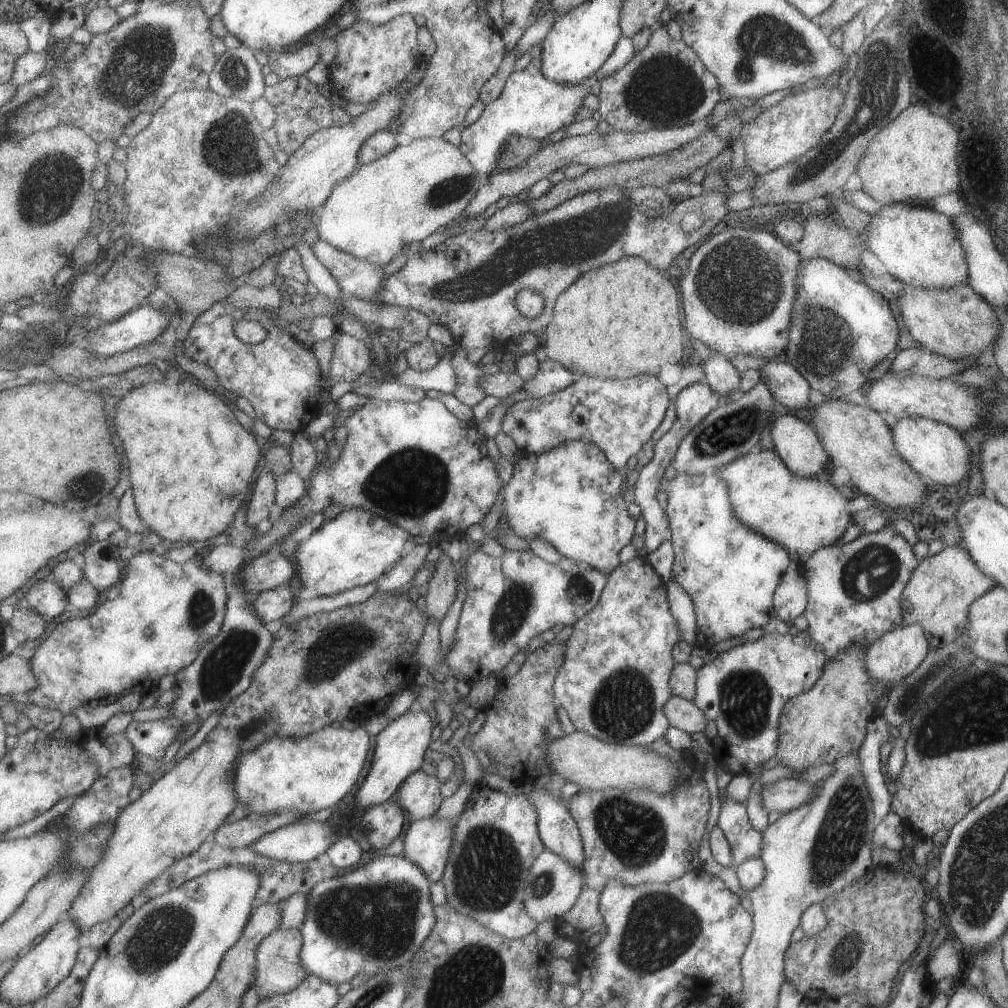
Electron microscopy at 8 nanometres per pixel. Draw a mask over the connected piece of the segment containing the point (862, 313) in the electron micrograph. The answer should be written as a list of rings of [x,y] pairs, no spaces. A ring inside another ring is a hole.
[[[824,258],[809,259],[803,261],[800,265],[800,271],[796,275],[796,298],[794,299],[793,308],[790,312],[790,325],[788,332],[788,343],[785,347],[784,354],[793,368],[808,382],[811,389],[817,390],[823,396],[829,399],[850,399],[856,396],[857,390],[867,381],[869,371],[883,358],[892,358],[896,355],[896,344],[899,338],[897,323],[889,308],[888,302],[874,290],[871,290],[866,284],[859,284],[849,277],[844,268],[833,264]]]

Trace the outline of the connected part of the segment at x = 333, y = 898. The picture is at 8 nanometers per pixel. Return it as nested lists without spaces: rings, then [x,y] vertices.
[[[402,854],[377,857],[351,872],[318,882],[307,895],[311,908],[300,928],[304,936],[301,960],[308,974],[338,985],[351,983],[361,974],[370,978],[409,966],[437,922],[431,883],[423,869]]]

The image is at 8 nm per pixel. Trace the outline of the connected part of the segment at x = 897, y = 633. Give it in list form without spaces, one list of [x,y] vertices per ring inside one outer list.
[[[919,624],[901,625],[882,634],[867,646],[864,655],[864,667],[866,673],[876,681],[892,682],[895,684],[899,679],[911,674],[925,656],[927,656],[927,641]]]

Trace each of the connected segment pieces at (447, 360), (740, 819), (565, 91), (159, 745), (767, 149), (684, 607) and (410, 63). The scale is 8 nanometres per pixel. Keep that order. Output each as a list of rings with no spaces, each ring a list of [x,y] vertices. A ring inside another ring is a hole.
[[[445,348],[440,363],[428,371],[416,371],[410,366],[399,376],[399,384],[421,388],[424,391],[436,390],[453,393],[457,386],[457,375],[454,369],[454,354]]]
[[[719,795],[720,809],[716,825],[721,829],[729,846],[733,871],[746,859],[758,858],[762,835],[748,821],[745,803]]]
[[[619,38],[613,50],[610,62],[603,64],[595,74],[581,83],[560,83],[548,79],[544,72],[537,68],[535,62],[530,62],[522,71],[513,71],[509,77],[503,94],[497,100],[487,104],[481,118],[461,130],[461,146],[465,156],[474,164],[479,174],[493,174],[497,167],[504,164],[506,142],[513,135],[531,137],[546,142],[549,134],[555,130],[567,128],[575,122],[575,116],[582,106],[583,98],[593,82],[601,82],[605,77],[617,72],[622,64],[633,56],[631,39]]]
[[[173,715],[156,721],[133,721],[125,734],[134,744],[137,754],[145,754],[151,759],[161,760],[167,748],[175,742],[182,729],[182,722]]]
[[[823,86],[812,89],[801,90],[793,96],[785,95],[774,106],[768,107],[764,112],[757,114],[753,120],[746,122],[739,135],[744,142],[744,157],[746,166],[749,167],[757,176],[772,171],[777,167],[782,167],[790,160],[804,155],[820,141],[830,126],[836,121],[839,109],[841,108],[844,97],[837,92],[836,87],[833,90],[826,90]]]
[[[673,579],[664,583],[669,605],[669,612],[672,614],[679,638],[687,644],[694,645],[693,626],[696,624],[695,609],[692,600]]]
[[[411,13],[393,17],[380,25],[357,18],[348,29],[336,36],[339,54],[331,65],[331,91],[347,101],[367,104],[397,89],[424,57],[419,31],[415,15]]]

